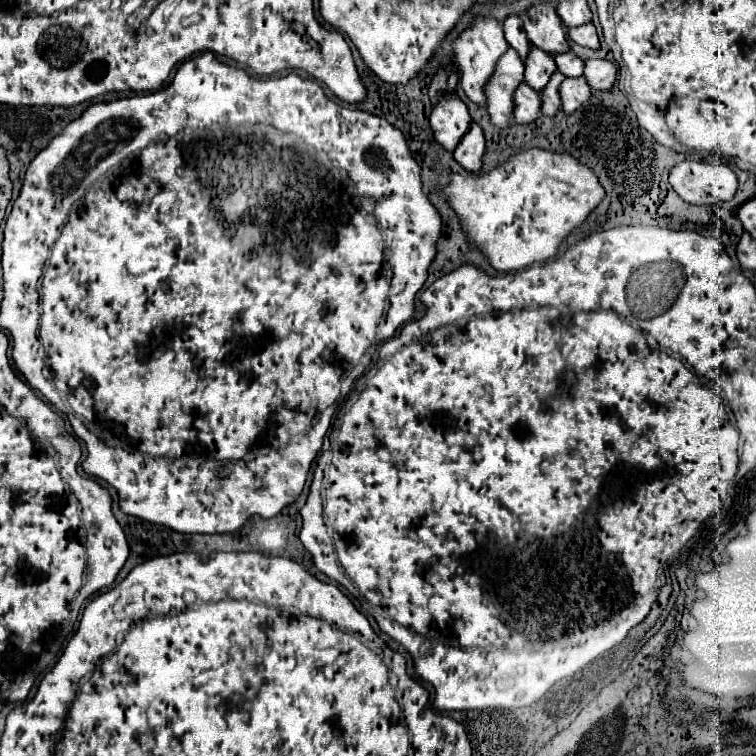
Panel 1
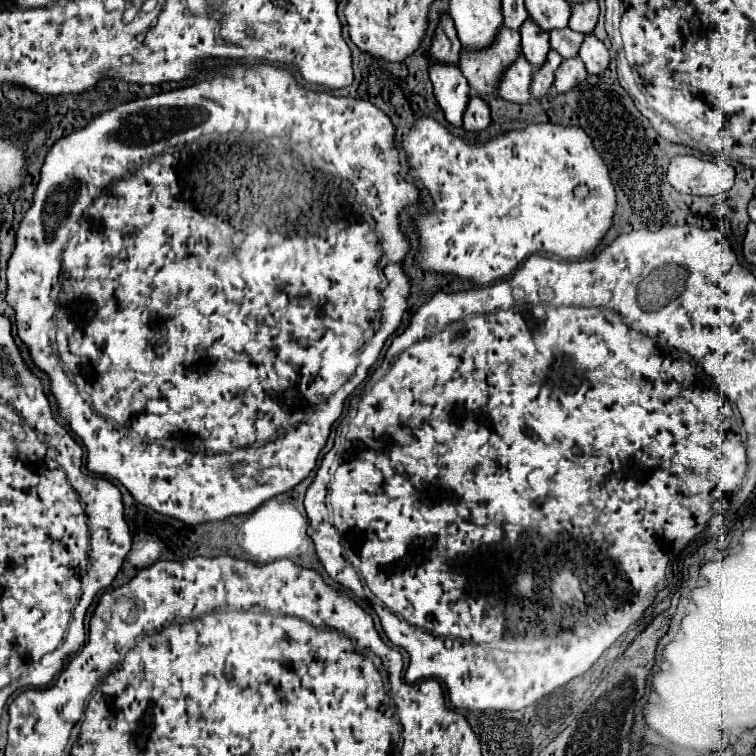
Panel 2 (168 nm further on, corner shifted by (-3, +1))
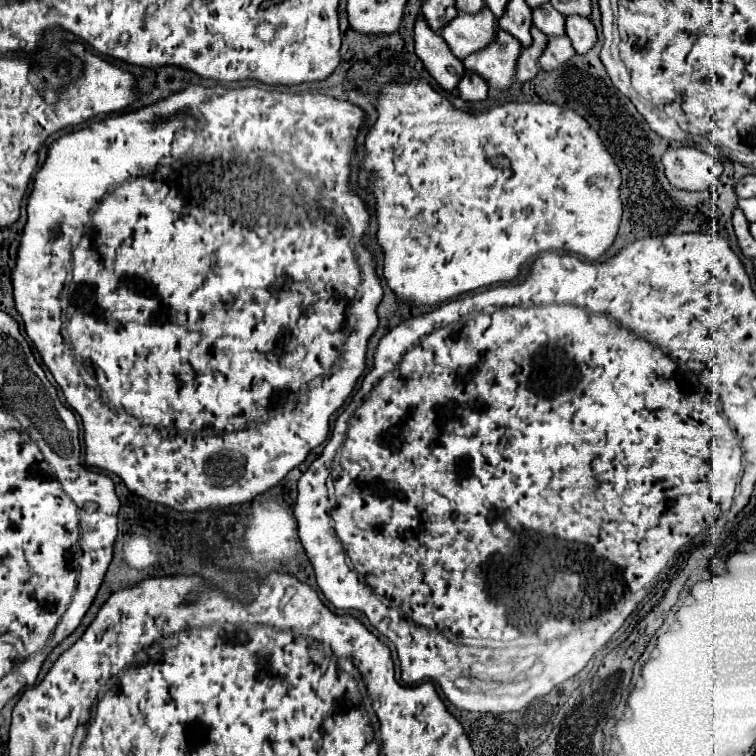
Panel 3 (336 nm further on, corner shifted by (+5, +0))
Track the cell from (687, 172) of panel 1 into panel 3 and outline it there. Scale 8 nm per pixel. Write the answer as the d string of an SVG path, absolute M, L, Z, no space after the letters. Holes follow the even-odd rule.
M692 146L670 148L662 156L662 164L668 182L674 188L688 192L700 192L712 188L724 172L722 162Z

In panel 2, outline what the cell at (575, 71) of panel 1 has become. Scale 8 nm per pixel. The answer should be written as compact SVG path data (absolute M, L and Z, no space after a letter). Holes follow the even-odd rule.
M564 27L560 31L550 31L550 47L556 49L564 59L570 59L572 55L578 53L580 43L582 43L582 35L572 31L570 27Z

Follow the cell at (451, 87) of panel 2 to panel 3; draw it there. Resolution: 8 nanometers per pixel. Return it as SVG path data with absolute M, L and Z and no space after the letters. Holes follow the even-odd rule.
M420 16L414 28L414 42L416 42L416 56L422 60L428 74L438 82L438 86L454 94L460 84L460 76L466 72L464 64L450 52L448 44L438 32L432 32L424 18Z

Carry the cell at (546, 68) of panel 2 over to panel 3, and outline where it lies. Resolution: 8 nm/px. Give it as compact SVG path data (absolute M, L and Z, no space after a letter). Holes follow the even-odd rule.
M532 26L532 38L534 38L532 46L522 48L522 54L520 54L520 60L516 66L516 82L520 82L520 84L530 82L540 72L538 60L544 54L544 48L548 46L548 38L536 26Z

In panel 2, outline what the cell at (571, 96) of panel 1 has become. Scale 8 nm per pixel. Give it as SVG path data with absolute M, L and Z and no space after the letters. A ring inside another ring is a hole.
M578 57L572 59L564 59L562 65L556 71L556 79L554 79L554 87L558 93L568 91L568 87L574 87L576 83L586 79L586 67Z

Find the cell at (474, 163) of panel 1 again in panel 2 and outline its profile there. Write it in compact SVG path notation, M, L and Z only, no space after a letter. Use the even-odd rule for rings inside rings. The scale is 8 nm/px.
M480 95L470 97L468 107L464 111L464 127L468 131L482 131L488 123L490 123L490 107L488 107L488 103Z

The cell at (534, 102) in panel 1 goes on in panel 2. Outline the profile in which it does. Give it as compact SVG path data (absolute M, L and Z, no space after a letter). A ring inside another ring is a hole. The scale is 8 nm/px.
M520 53L516 57L516 61L504 71L504 75L500 77L498 83L498 95L514 101L514 103L528 103L532 101L532 97L528 95L528 87L530 87L530 77L532 77L534 67L528 63L528 59Z

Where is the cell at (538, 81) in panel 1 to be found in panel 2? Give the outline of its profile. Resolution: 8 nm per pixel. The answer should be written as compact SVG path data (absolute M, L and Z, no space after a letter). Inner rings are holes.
M528 19L522 27L520 27L520 37L522 37L522 51L526 55L526 59L534 65L540 67L540 63L544 63L544 57L550 51L548 45L548 33L542 31L536 23L532 23L532 19Z

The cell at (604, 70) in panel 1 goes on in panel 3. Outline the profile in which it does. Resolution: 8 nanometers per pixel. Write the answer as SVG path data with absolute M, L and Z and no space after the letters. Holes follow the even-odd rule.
M568 16L566 18L566 34L572 40L576 54L588 54L590 48L596 44L596 28L588 18Z

